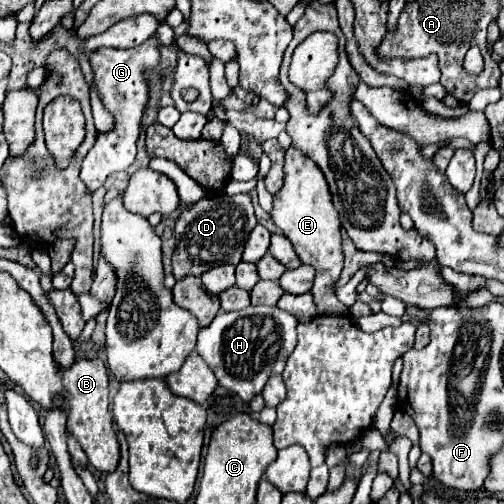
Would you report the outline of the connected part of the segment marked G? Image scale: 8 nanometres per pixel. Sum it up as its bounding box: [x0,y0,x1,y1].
[80,38,160,194]

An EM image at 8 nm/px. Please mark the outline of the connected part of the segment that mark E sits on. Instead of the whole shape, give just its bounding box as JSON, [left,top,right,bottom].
[270,146,350,316]

